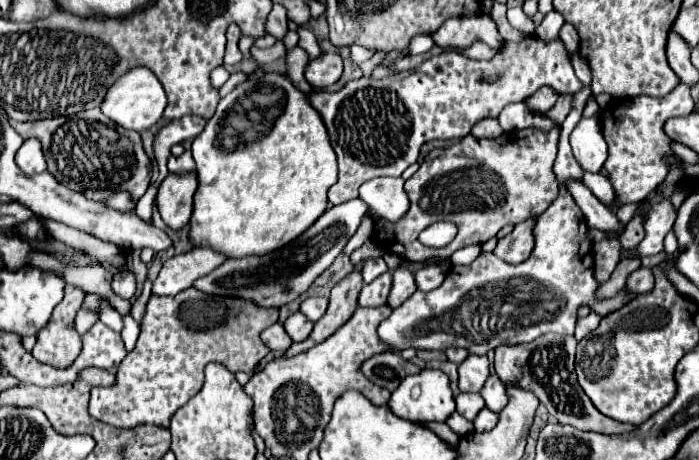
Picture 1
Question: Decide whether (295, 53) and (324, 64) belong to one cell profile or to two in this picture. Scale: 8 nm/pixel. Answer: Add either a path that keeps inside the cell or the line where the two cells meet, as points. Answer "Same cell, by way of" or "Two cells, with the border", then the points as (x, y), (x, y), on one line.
Two cells, with the border (309, 59), (308, 63), (306, 64), (306, 67), (304, 68), (304, 76), (306, 77), (306, 80), (316, 90)

